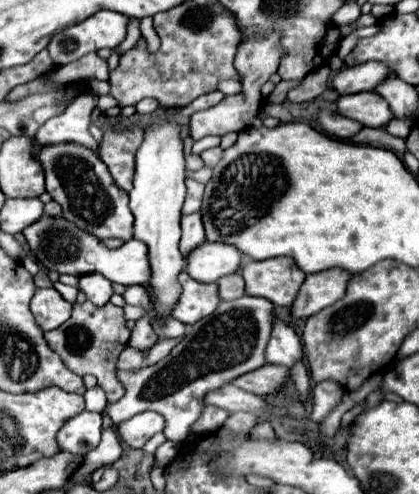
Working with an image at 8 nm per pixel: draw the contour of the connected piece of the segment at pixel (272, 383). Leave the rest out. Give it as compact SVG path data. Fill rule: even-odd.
M263 365L251 373L245 373L243 377L237 377L233 381L235 387L245 389L255 395L267 395L267 393L277 393L281 385L289 381L289 369L283 365Z

